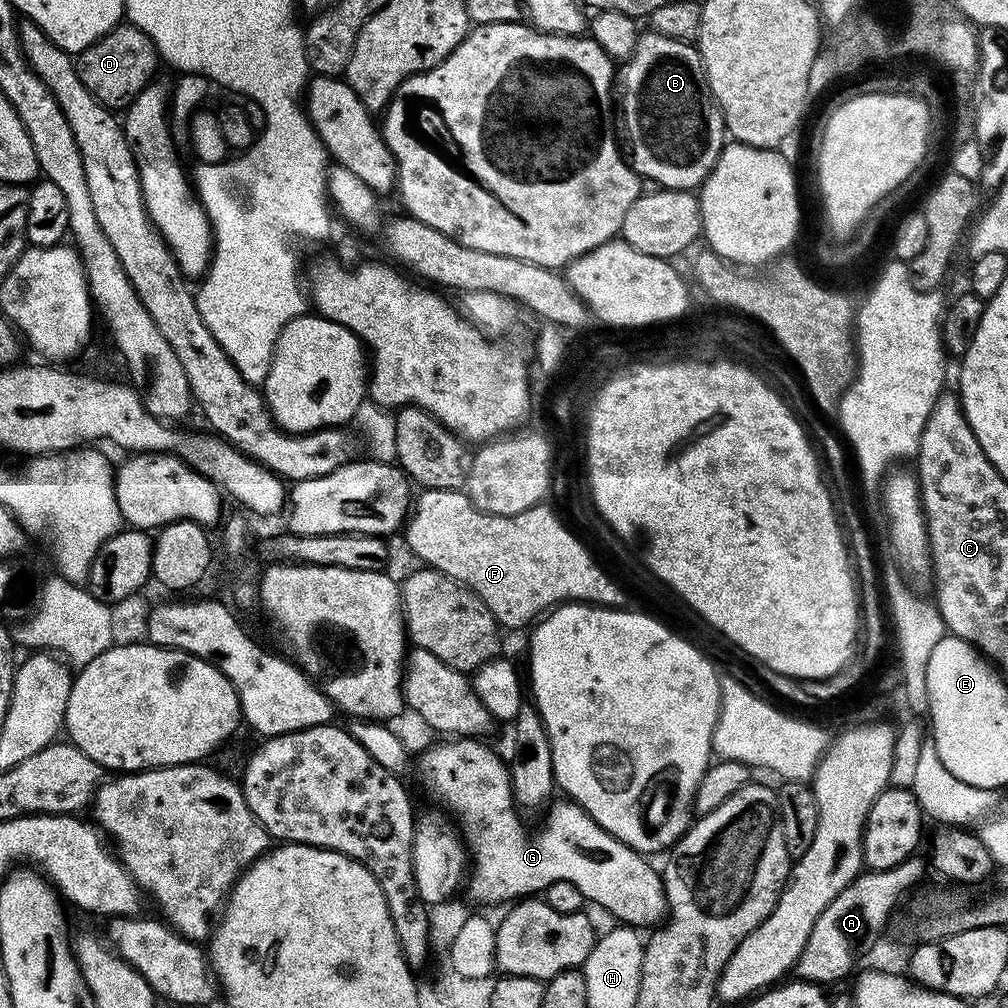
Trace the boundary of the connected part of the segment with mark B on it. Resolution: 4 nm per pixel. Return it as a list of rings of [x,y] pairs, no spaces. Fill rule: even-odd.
[[[648,30],[639,37],[636,48],[631,56],[623,61],[624,69],[618,72],[618,104],[624,107],[624,128],[628,131],[628,140],[632,143],[632,156],[630,163],[637,176],[646,179],[654,179],[661,188],[682,188],[685,190],[696,190],[703,185],[704,180],[711,174],[712,167],[718,162],[720,151],[724,149],[726,143],[726,129],[724,126],[724,115],[720,113],[720,107],[716,105],[716,99],[712,96],[712,91],[706,78],[704,63],[700,57],[699,47],[683,40],[666,38],[662,34]]]

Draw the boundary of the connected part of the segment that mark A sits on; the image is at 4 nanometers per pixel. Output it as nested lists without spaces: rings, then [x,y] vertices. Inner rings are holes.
[[[912,855],[910,857],[905,857],[901,861],[897,861],[895,864],[891,866],[884,866],[877,870],[872,870],[876,872],[871,872],[871,870],[866,870],[860,874],[858,878],[854,880],[850,884],[850,886],[846,886],[845,890],[842,890],[841,894],[838,894],[838,897],[834,898],[833,902],[830,902],[830,905],[827,906],[826,910],[822,912],[812,924],[811,930],[808,932],[808,936],[804,943],[801,945],[800,952],[797,953],[795,962],[794,962],[794,969],[796,968],[797,974],[804,980],[804,982],[810,984],[819,984],[818,982],[834,982],[836,980],[842,979],[848,972],[849,974],[855,969],[857,965],[858,954],[862,953],[862,956],[867,955],[866,953],[876,942],[879,943],[879,940],[883,937],[883,932],[886,924],[886,918],[889,917],[889,912],[892,910],[895,905],[897,905],[900,901],[900,897],[902,894],[906,893],[914,884],[918,883],[924,876],[926,872],[926,866],[922,859],[918,858],[919,855]]]

